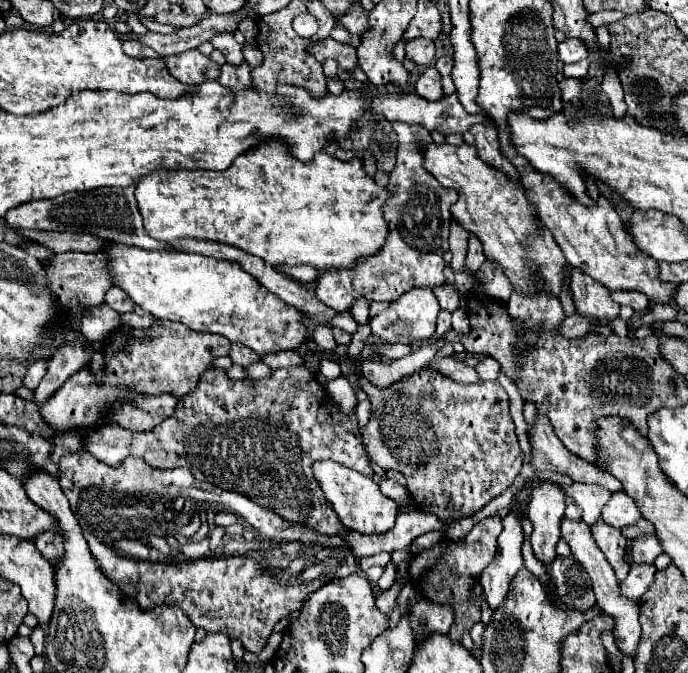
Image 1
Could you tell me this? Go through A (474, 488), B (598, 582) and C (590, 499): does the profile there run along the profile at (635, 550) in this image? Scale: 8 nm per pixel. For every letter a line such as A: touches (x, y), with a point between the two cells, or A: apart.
A: apart
B: apart
C: apart

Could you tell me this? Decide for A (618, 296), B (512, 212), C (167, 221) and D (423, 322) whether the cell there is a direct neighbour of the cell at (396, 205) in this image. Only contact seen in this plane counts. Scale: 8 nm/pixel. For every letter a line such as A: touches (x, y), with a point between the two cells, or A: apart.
A: apart
B: touches (439, 180)
C: touches (379, 248)
D: touches (407, 292)

